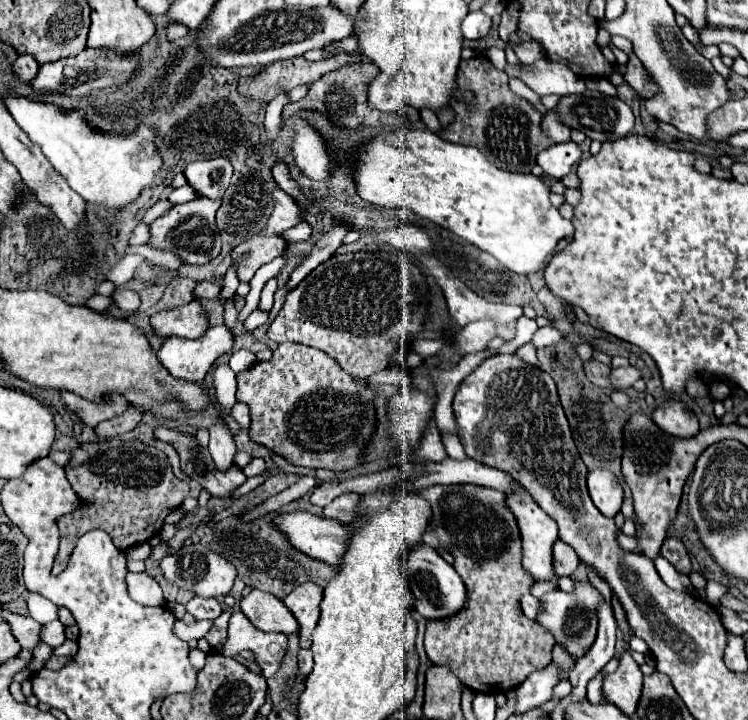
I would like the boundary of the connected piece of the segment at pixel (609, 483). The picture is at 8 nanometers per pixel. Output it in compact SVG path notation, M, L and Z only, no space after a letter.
M595 468L589 472L587 476L587 486L589 486L589 494L593 504L609 518L613 518L623 504L623 488L617 480L617 476L613 476L613 472L603 470L603 468Z

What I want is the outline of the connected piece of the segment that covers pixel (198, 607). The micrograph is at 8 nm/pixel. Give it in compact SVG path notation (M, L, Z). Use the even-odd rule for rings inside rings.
M193 596L185 606L187 606L187 612L195 616L195 620L215 620L223 612L215 598Z

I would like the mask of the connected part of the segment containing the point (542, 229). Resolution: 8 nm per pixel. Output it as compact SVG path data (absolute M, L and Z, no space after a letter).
M407 130L399 134L383 134L359 148L355 182L359 196L371 204L385 208L409 208L415 214L451 230L453 234L475 244L483 252L495 256L511 272L529 278L543 270L555 254L559 240L573 236L573 222L563 218L549 200L549 188L533 174L513 174L495 168L485 160L479 148L441 140L429 130Z

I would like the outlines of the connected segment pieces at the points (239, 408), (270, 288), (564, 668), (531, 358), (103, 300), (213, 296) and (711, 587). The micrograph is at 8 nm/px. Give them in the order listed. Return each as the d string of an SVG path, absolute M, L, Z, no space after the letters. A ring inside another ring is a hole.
M237 402L233 406L233 418L241 424L241 428L249 428L251 426L251 416L249 416L249 406L243 404L243 402Z
M271 278L265 286L263 286L263 292L261 292L261 302L259 302L259 308L261 310L271 310L273 306L273 294L277 290L277 278Z
M555 644L553 648L553 660L557 660L557 664L561 664L561 680L569 680L569 672L573 670L575 658L559 644Z
M525 344L525 346L517 348L515 354L517 354L517 358L523 360L523 362L533 364L533 366L539 366L539 358L537 358L537 354L535 354L535 346L533 346L533 344Z
M97 294L97 296L93 296L93 300L89 298L87 302L89 302L87 306L89 306L89 308L93 308L95 312L105 312L105 310L113 304L113 300L111 300L111 298L107 298L107 296L99 296L99 294Z
M199 282L197 288L193 290L193 294L197 298L207 298L207 300L217 300L219 294L221 294L221 288L215 286L215 284L209 284L209 282Z
M709 580L707 582L707 600L717 608L719 606L719 598L723 596L723 594L727 594L729 592L729 588L727 586L723 586L721 582L715 582L715 580Z

